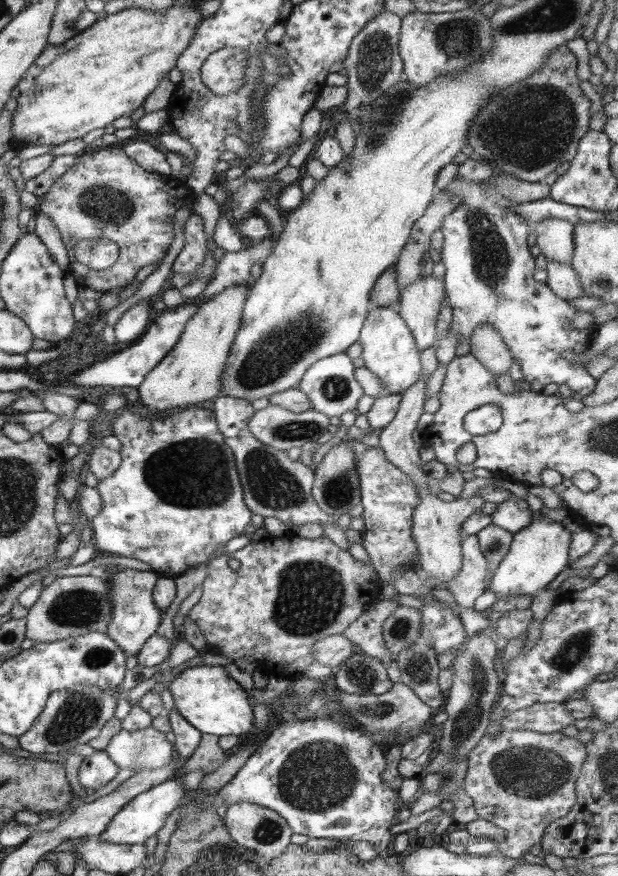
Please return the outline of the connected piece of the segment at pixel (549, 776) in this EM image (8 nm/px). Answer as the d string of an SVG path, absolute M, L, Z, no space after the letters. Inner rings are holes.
M502 730L494 735L484 735L478 745L468 753L467 756L467 774L464 780L465 793L474 801L474 808L478 813L478 819L484 819L493 822L498 828L502 828L507 832L506 839L497 842L498 854L507 856L508 858L520 859L526 852L537 842L541 842L546 827L552 823L561 819L568 814L568 811L574 806L576 802L576 790L575 783L577 778L581 774L582 763L586 760L586 744L578 741L576 737L570 737L564 735L562 732L554 732L550 734L542 734L534 732L533 730Z

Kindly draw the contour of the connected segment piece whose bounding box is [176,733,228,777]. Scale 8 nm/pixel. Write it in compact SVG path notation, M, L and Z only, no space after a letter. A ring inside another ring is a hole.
M202 733L201 741L194 753L182 762L176 777L184 777L186 774L203 769L204 774L211 774L222 761L228 757L228 752L222 751L215 734Z

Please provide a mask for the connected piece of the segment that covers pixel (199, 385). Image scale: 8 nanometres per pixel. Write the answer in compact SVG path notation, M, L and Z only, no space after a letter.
M247 283L229 286L221 294L198 305L196 313L180 334L178 343L156 365L138 386L139 402L148 406L148 414L154 417L192 406L200 406L204 400L212 400L222 390L222 370L226 368L226 358L230 346L240 330L243 306L250 288Z

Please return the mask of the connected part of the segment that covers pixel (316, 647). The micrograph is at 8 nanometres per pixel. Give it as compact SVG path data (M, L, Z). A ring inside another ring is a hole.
M332 634L328 638L314 642L314 645L310 647L314 661L329 666L333 670L344 664L356 651L354 644L347 640L343 634Z

